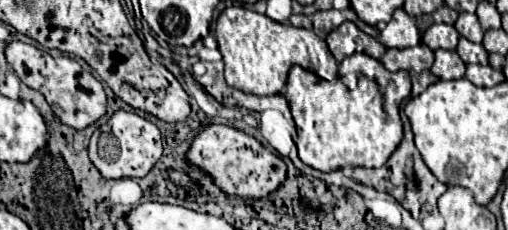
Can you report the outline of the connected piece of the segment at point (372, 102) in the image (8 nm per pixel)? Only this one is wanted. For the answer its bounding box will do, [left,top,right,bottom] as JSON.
[286,53,410,171]

